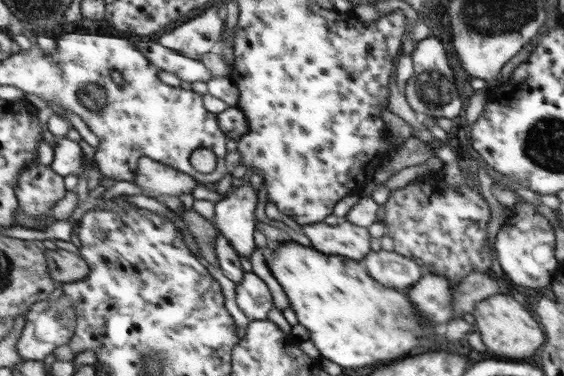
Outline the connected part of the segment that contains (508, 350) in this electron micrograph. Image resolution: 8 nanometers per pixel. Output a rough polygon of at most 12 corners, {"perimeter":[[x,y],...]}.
{"perimeter":[[512,296],[476,305],[484,344],[522,360],[544,345],[543,328]]}

